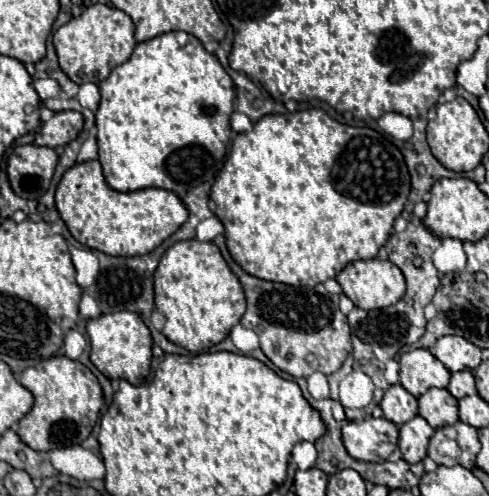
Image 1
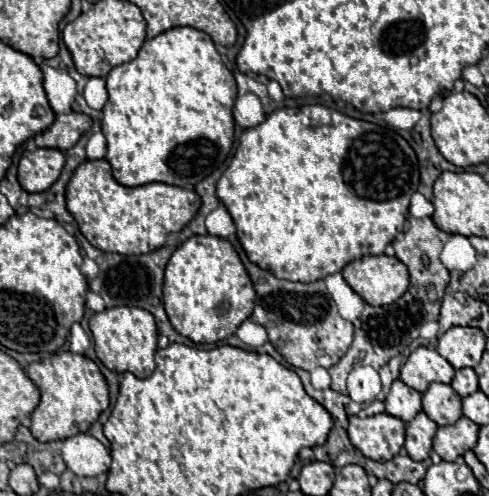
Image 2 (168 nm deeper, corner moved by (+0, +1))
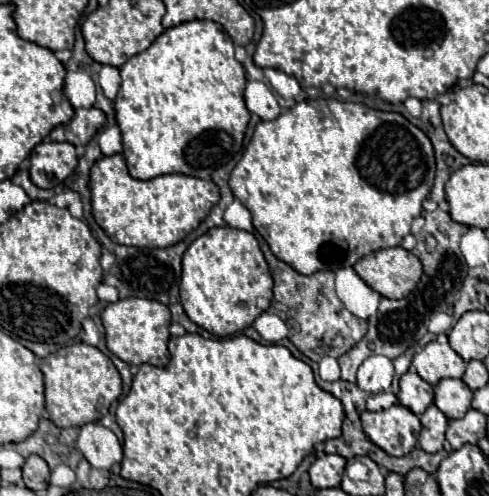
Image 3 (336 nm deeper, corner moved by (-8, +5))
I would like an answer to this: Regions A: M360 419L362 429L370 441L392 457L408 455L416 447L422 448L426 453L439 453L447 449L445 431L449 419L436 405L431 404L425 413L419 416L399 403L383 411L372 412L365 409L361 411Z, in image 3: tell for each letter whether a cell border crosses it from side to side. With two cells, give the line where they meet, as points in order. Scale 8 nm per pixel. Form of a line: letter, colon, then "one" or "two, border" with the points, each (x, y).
A: two, border (419, 416), (420, 427), (416, 440), (418, 446)

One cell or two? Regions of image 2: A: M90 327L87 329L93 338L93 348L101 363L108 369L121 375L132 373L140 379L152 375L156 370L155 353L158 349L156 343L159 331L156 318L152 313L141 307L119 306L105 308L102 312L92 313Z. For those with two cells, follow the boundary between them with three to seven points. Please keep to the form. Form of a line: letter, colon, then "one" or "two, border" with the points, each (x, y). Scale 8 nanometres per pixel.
A: one

